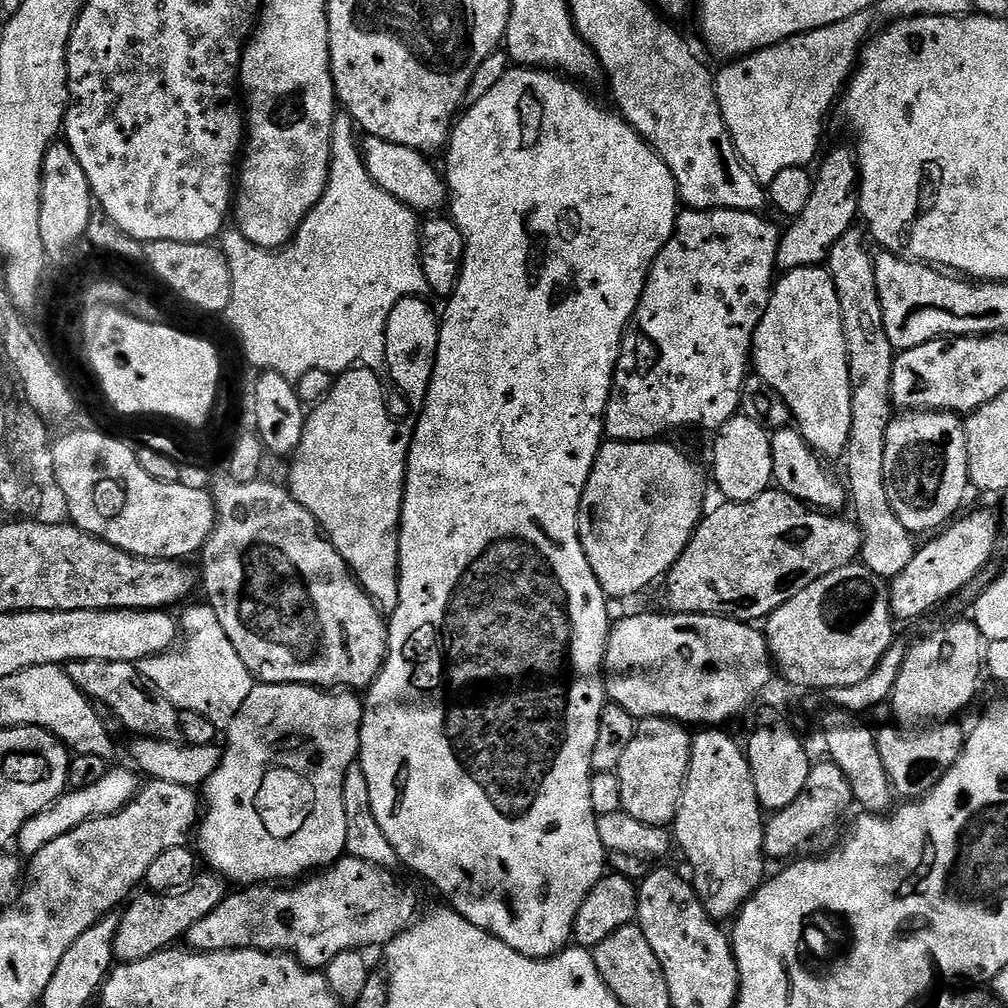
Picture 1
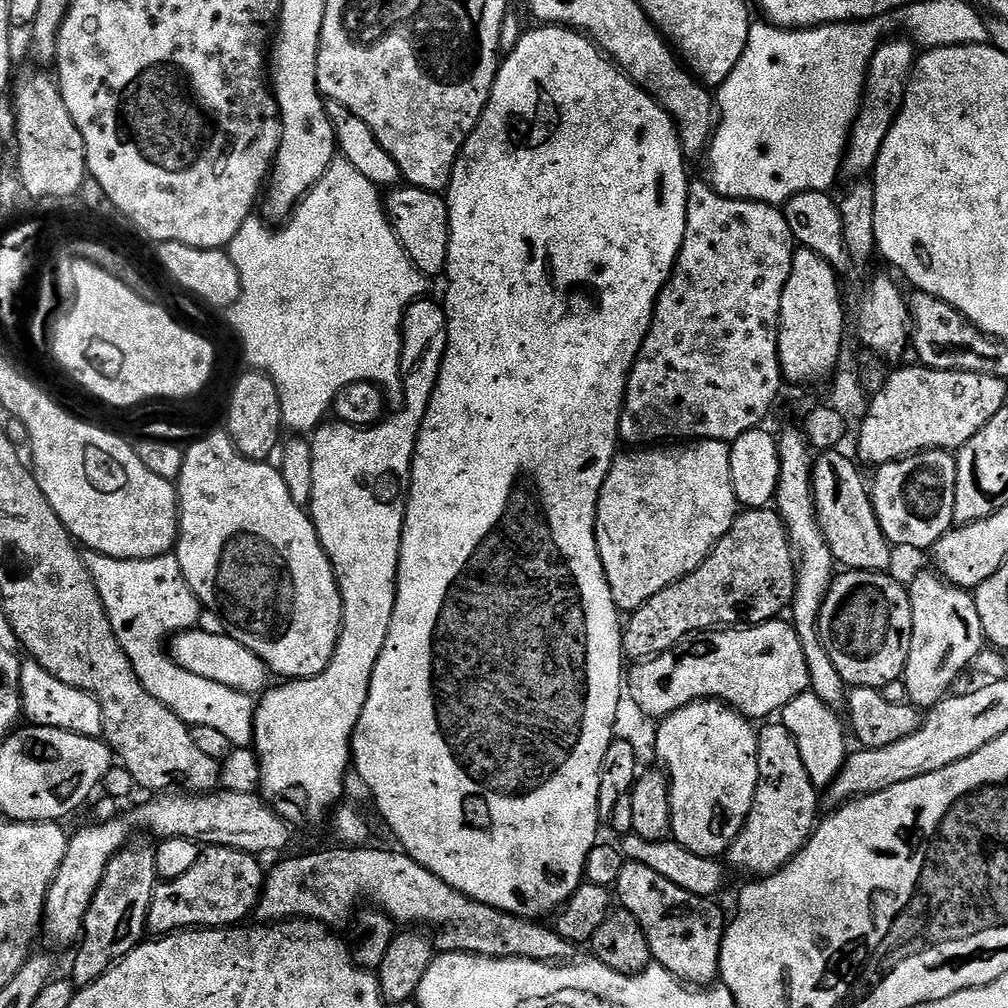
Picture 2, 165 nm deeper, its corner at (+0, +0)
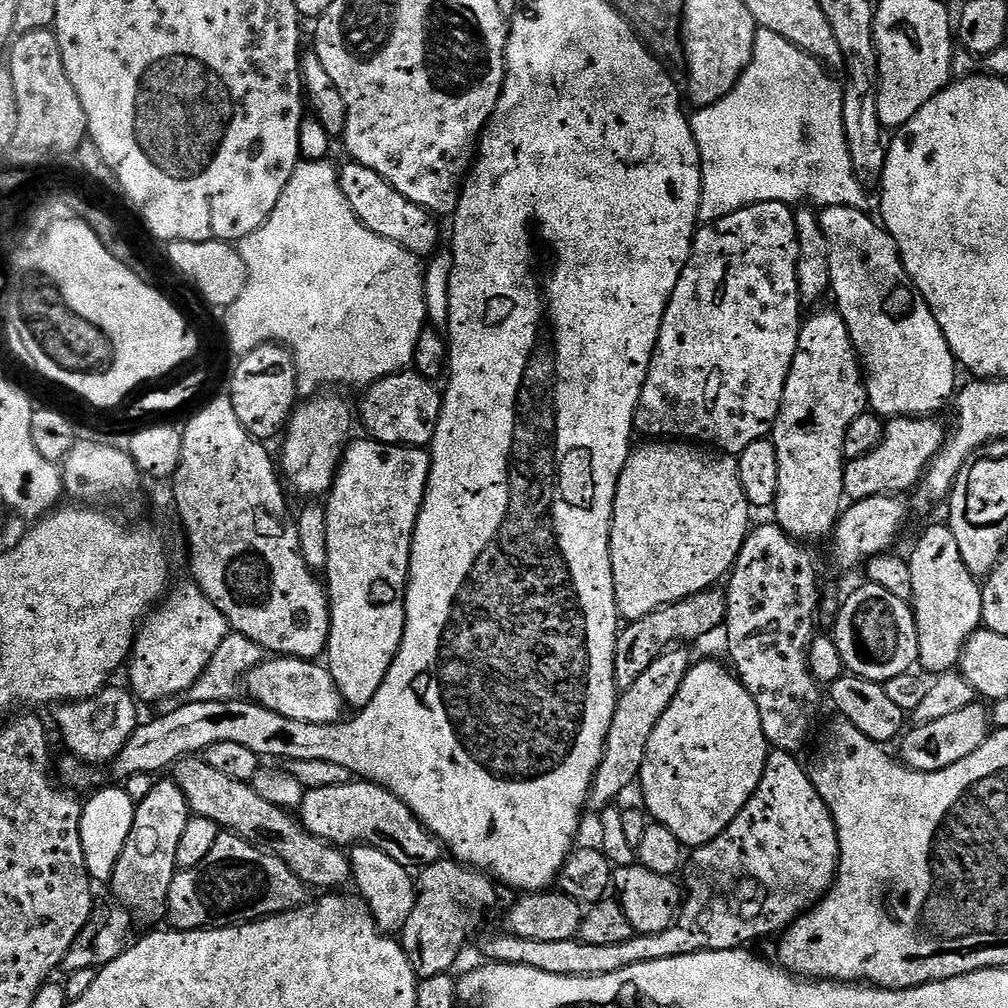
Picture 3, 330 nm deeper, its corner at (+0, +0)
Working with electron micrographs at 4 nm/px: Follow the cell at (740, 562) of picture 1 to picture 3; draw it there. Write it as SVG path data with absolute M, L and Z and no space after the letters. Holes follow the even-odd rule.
M720 590L699 592L680 600L677 604L667 604L664 608L646 614L646 618L625 623L619 629L614 650L614 682L617 689L623 690L634 686L641 674L650 670L650 662L654 662L669 651L673 645L687 645L687 640L700 640L712 631L719 629L724 623L728 601Z

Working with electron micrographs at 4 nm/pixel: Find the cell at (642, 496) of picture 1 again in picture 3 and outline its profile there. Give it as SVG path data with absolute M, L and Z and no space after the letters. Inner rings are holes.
M644 442L641 448L640 445L633 447L632 453L628 455L626 466L618 478L618 490L612 511L612 529L610 530L610 562L614 570L617 613L628 622L641 620L646 618L646 614L664 608L667 604L677 604L688 596L715 589L719 585L716 583L720 579L721 583L736 564L738 554L744 545L744 539L747 538L750 531L748 512L750 513L750 505L740 481L740 461L735 455L725 454L719 450L709 450L707 447L697 446L692 442Z

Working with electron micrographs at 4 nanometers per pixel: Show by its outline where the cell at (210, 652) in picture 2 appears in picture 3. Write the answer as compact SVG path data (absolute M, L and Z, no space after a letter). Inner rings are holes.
M295 656L265 659L264 663L251 668L246 677L247 695L255 703L271 712L294 718L306 724L339 724L346 705L336 689L334 678L323 663L297 660Z

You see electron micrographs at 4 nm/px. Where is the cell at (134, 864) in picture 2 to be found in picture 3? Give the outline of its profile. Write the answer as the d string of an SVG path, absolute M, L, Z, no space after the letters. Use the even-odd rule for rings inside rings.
M172 778L157 779L150 794L136 806L134 826L130 838L126 838L126 846L122 846L118 866L114 866L110 887L116 892L124 892L123 899L129 905L140 904L140 916L144 920L163 921L168 915L170 886L178 871L178 838L182 838L182 830L186 830L189 815L186 798Z

